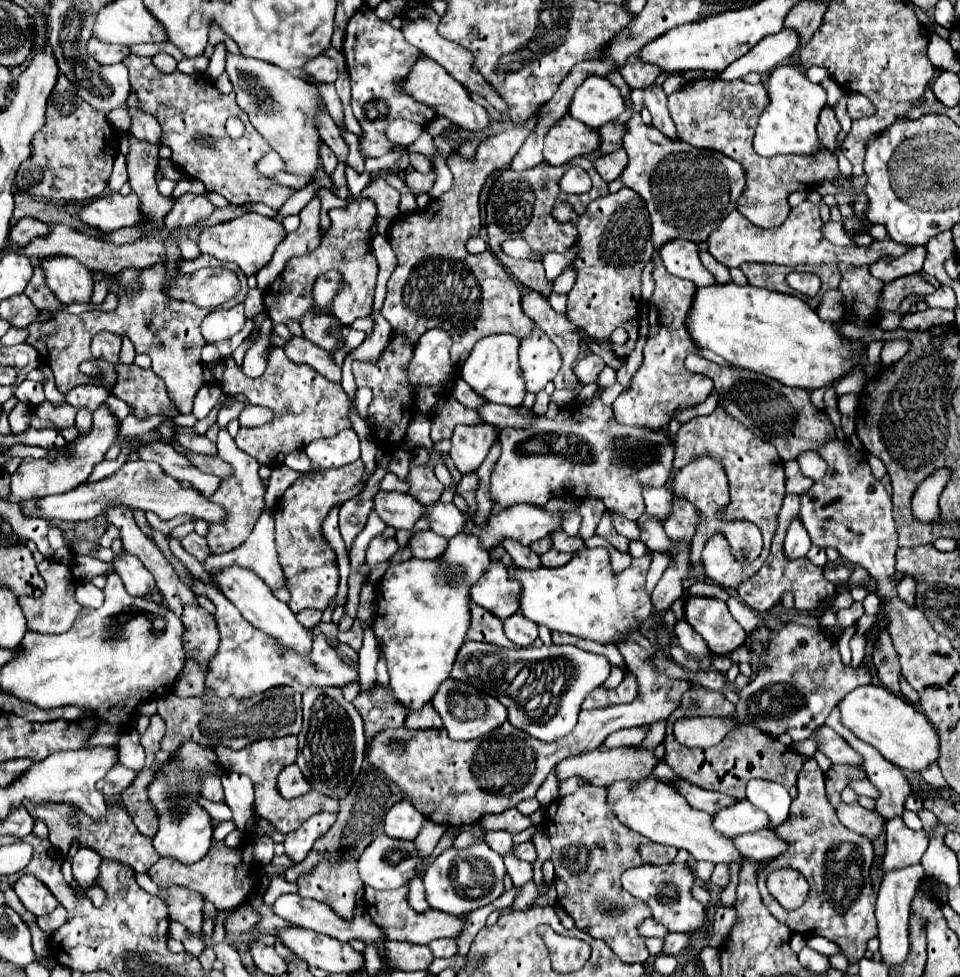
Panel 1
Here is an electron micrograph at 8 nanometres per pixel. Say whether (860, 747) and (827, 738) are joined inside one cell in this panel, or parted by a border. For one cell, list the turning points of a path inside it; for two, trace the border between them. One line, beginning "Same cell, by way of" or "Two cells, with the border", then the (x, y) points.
Two cells, with the border (825, 725), (835, 730), (858, 754), (863, 756), (863, 764), (861, 766)

